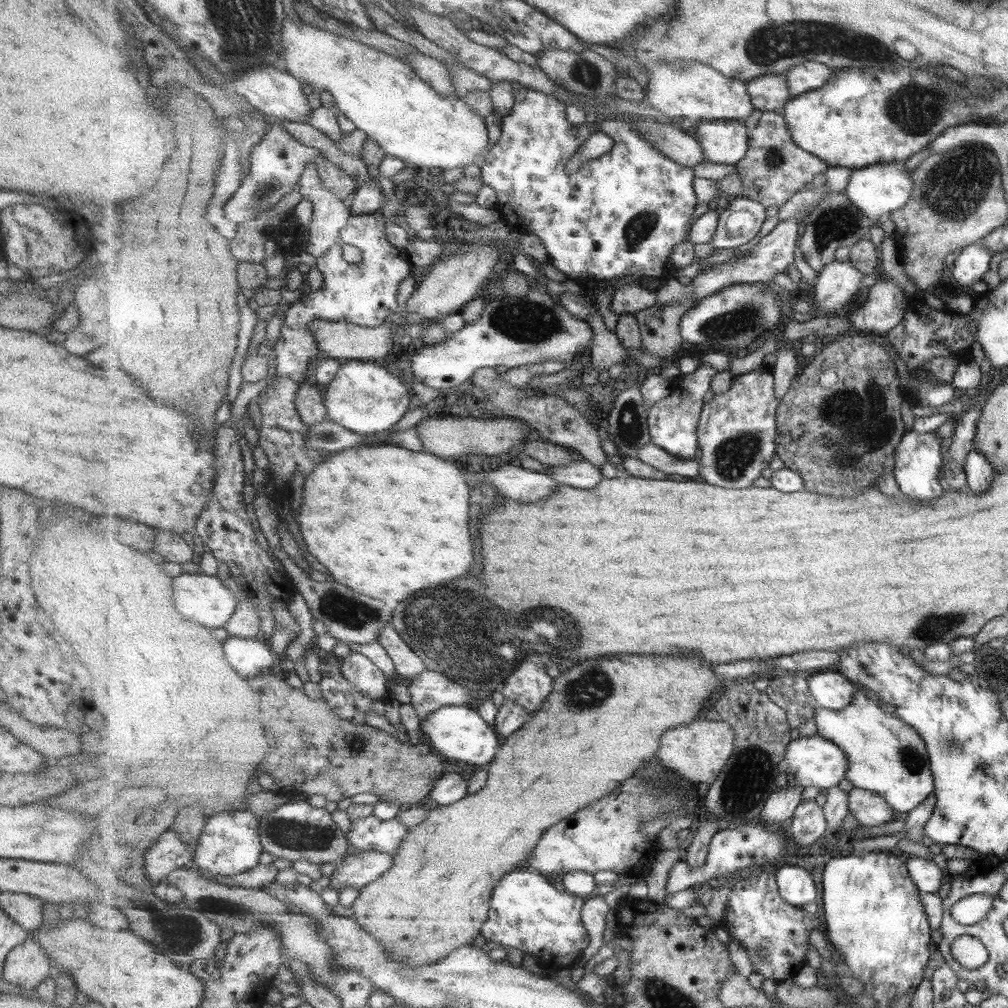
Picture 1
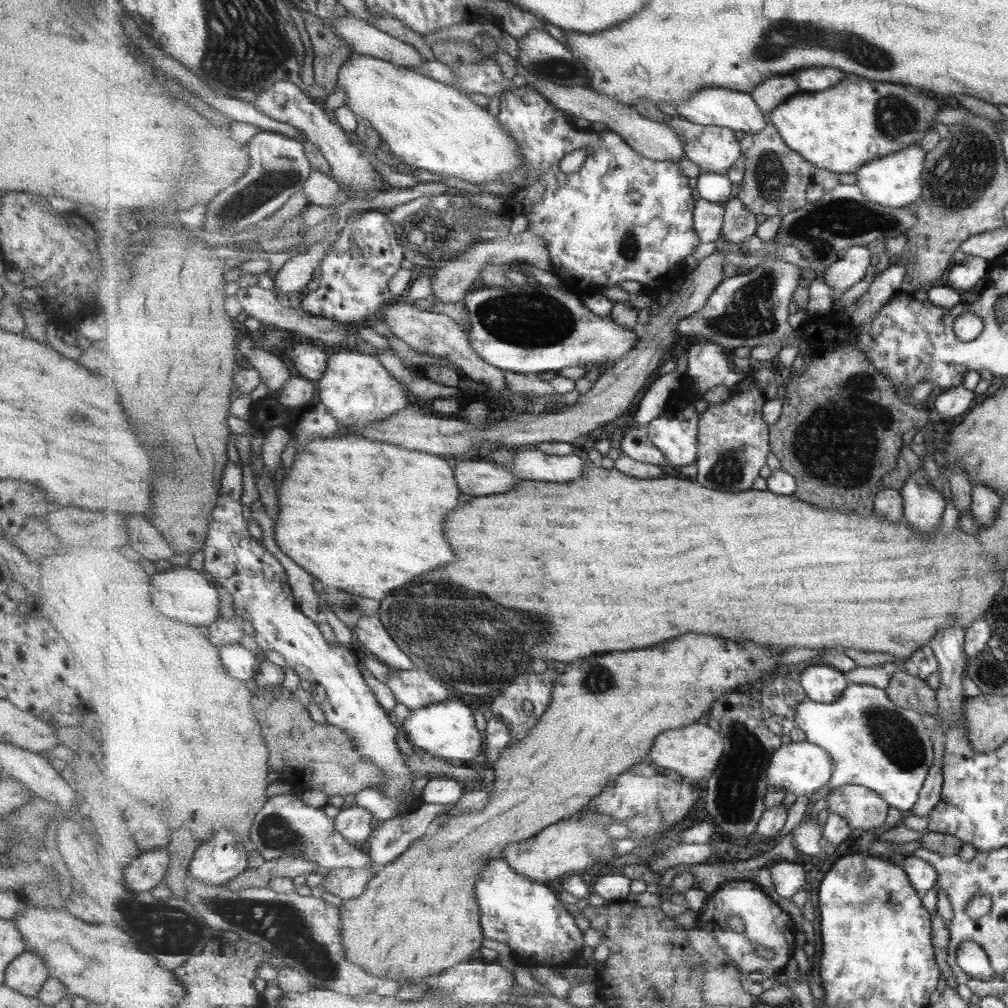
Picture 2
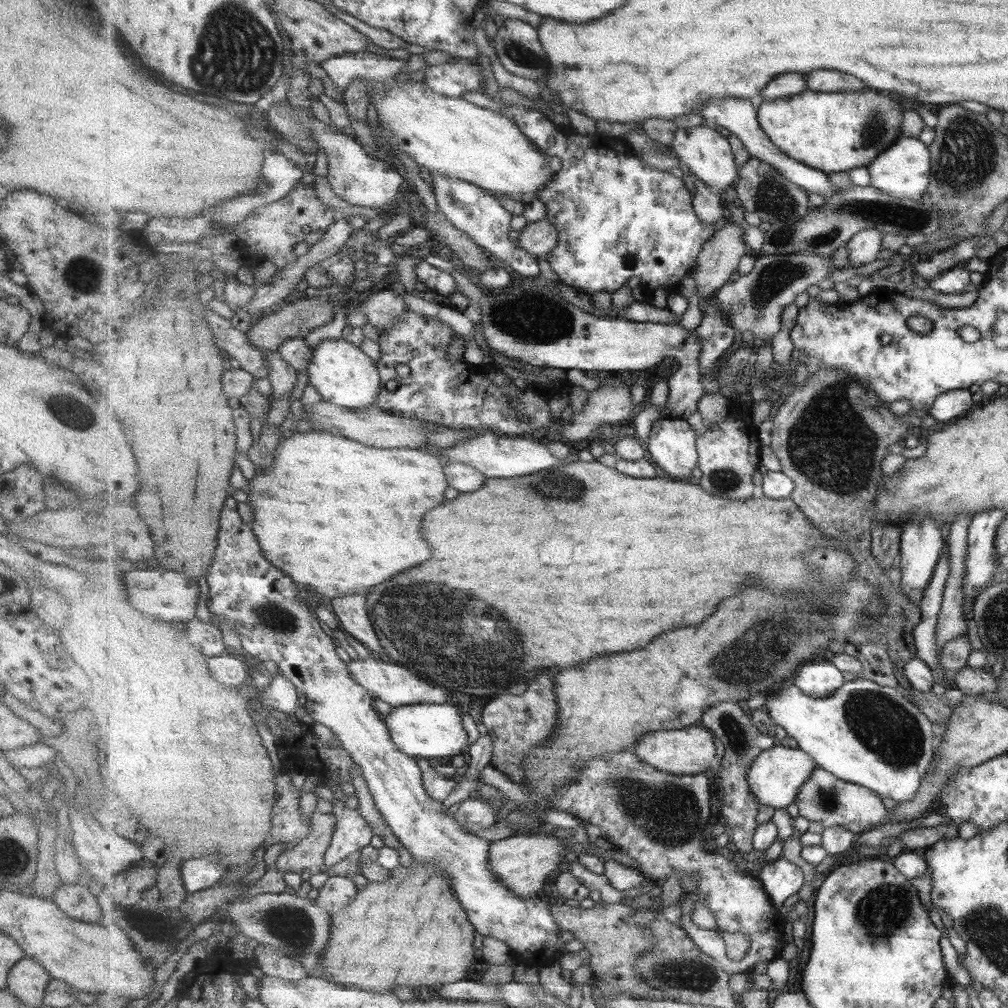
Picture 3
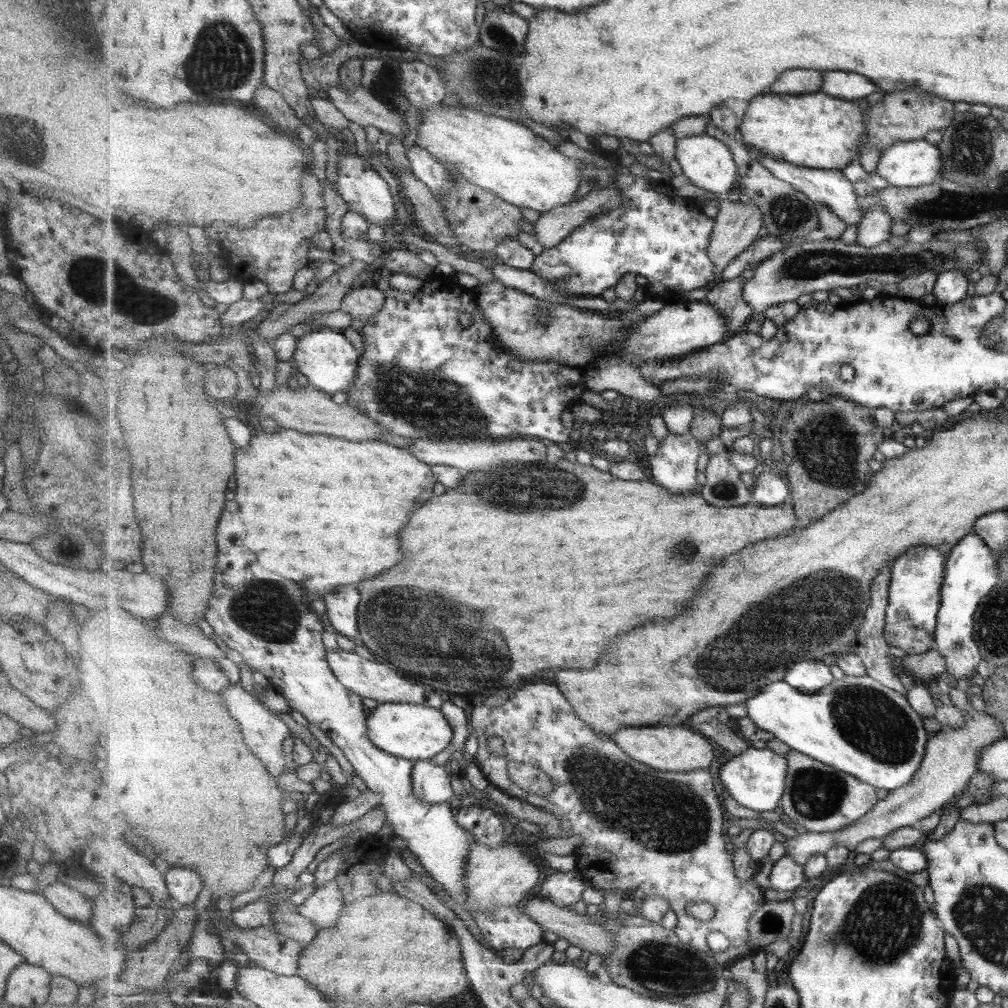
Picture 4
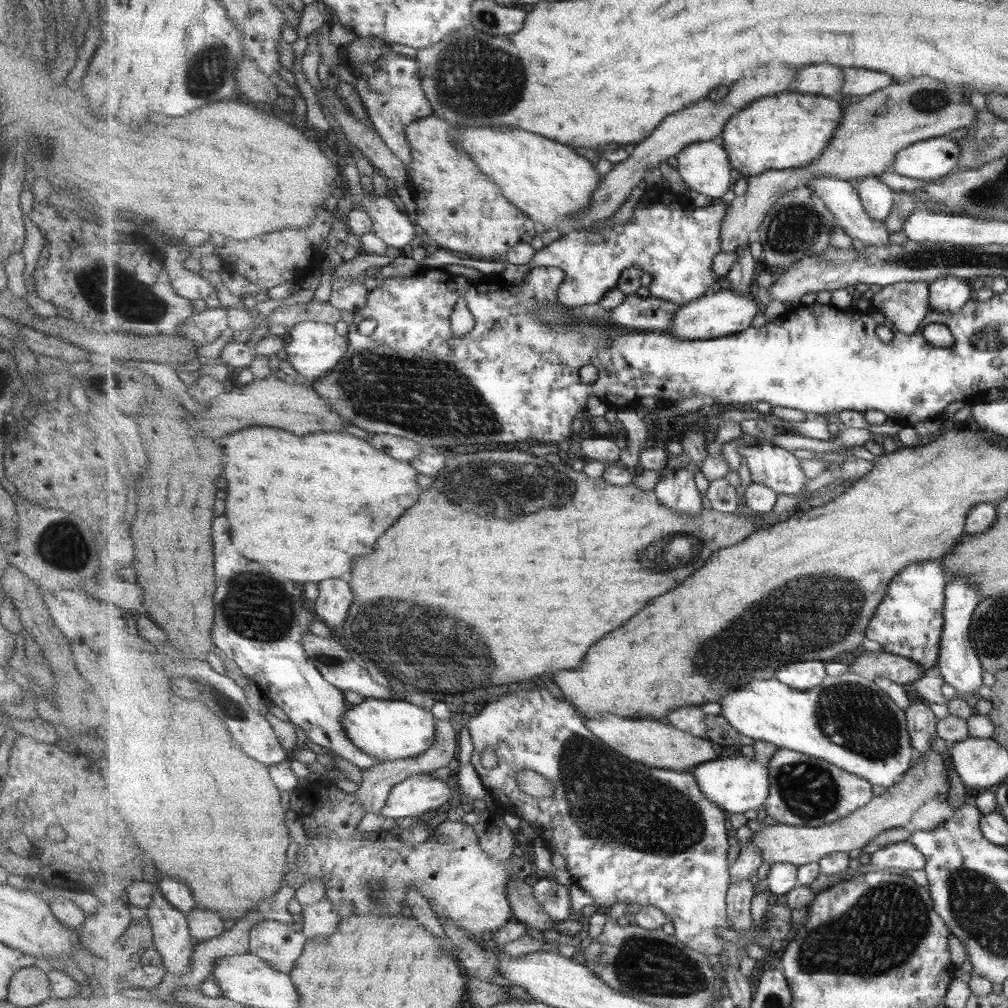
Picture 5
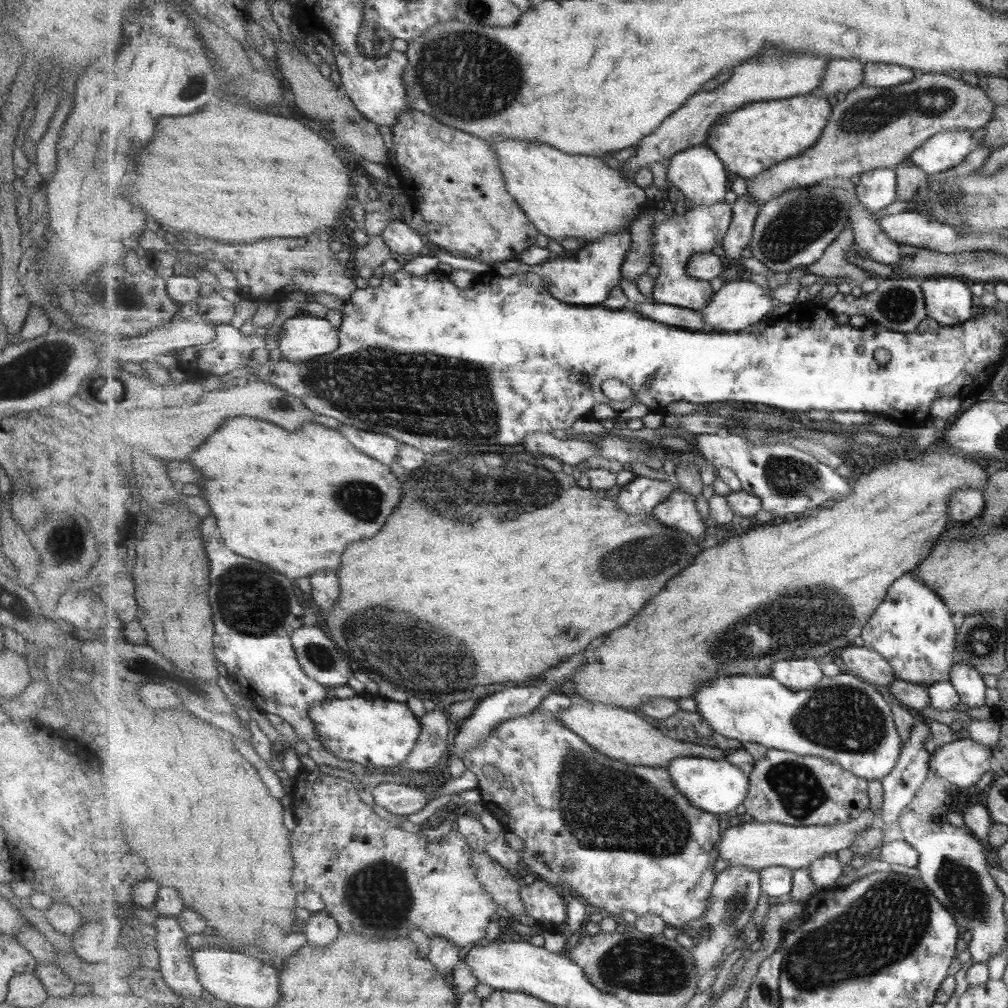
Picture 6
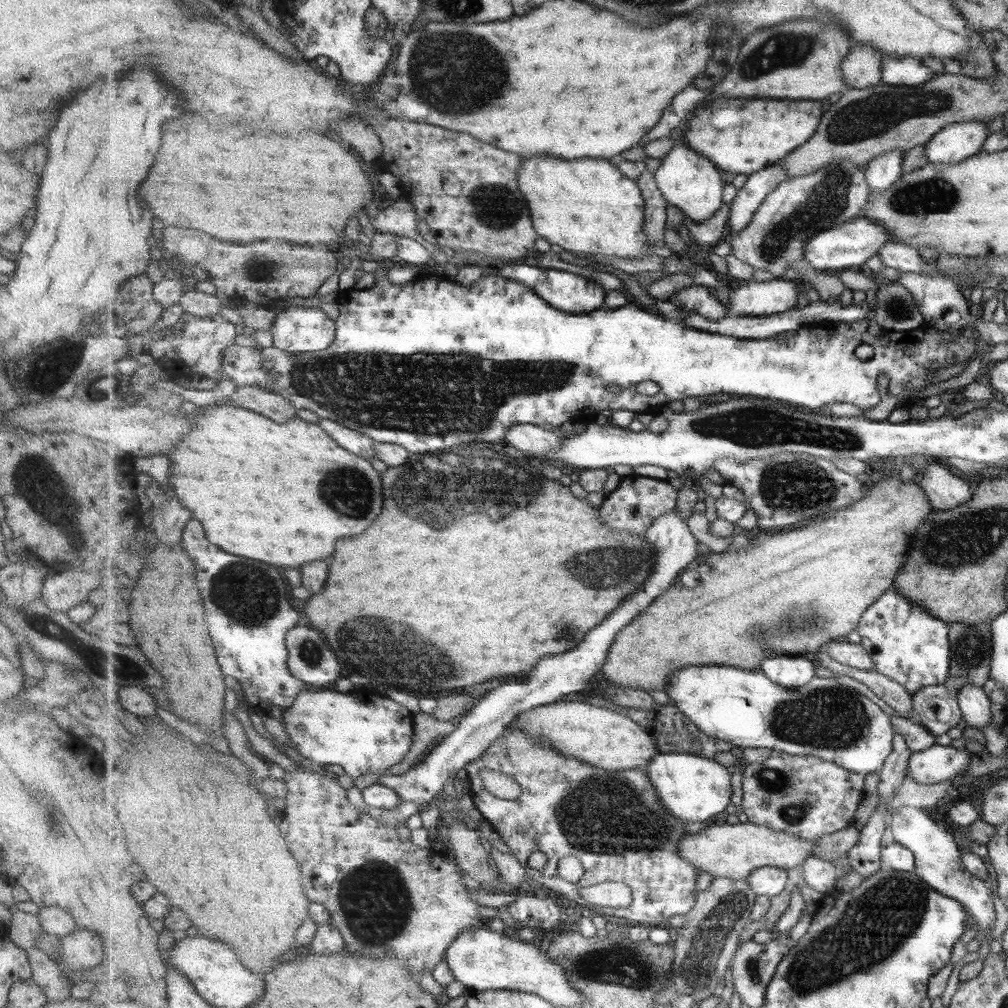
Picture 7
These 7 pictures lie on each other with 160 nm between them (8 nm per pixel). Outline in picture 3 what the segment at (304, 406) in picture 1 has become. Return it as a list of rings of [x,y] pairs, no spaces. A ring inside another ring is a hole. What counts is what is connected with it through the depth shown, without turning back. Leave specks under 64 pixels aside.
[[[279,351],[265,352],[266,362],[270,370],[268,376],[273,390],[273,401],[287,392],[291,392],[297,384],[297,369],[292,367]]]

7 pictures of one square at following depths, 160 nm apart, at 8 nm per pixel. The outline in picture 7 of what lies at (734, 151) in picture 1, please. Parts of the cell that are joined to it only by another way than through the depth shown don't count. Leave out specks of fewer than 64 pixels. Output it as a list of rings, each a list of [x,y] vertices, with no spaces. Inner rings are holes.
[[[685,143],[676,144],[662,160],[655,173],[657,184],[665,199],[689,218],[690,223],[702,223],[723,208],[723,178],[717,166]]]

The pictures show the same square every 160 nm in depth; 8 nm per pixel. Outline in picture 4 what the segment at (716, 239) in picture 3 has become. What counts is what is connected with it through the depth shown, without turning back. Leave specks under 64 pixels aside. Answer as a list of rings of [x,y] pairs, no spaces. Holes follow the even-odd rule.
[[[723,198],[718,200],[719,213],[715,217],[716,227],[712,234],[712,244],[710,244],[710,255],[715,264],[715,276],[723,274],[725,268],[733,262],[741,253],[744,253],[757,239],[759,232],[764,226],[764,212],[753,201],[741,203],[739,201],[730,202]]]

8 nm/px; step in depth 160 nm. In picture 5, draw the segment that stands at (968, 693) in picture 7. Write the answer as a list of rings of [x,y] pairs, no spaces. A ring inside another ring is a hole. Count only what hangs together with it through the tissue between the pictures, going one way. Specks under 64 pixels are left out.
[[[954,576],[945,583],[945,605],[944,605],[944,632],[940,637],[940,653],[936,667],[941,674],[944,684],[952,687],[955,691],[972,692],[976,694],[982,685],[981,664],[975,652],[969,646],[969,622],[973,608],[978,604],[978,592],[976,586],[966,578]]]

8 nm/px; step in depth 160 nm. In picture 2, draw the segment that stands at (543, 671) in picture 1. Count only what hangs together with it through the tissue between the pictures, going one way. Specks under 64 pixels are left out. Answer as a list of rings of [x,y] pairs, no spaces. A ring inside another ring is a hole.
[[[525,674],[507,686],[501,698],[495,698],[492,714],[510,728],[512,742],[525,740],[552,704],[551,694],[553,682],[549,678],[543,678],[543,674]],[[525,700],[533,704],[530,714],[523,710]]]

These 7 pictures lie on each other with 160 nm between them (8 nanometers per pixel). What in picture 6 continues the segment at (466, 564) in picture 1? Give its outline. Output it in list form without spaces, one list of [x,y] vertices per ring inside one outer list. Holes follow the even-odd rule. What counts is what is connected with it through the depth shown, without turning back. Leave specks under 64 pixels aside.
[[[237,416],[225,421],[225,426],[219,428],[219,432],[215,432],[193,456],[191,456],[191,464],[203,472],[203,492],[205,492],[205,500],[211,506],[213,516],[217,518],[217,524],[221,528],[223,540],[229,548],[233,548],[233,552],[237,552],[239,556],[251,558],[251,560],[259,560],[263,564],[269,564],[271,568],[275,568],[277,572],[285,574],[287,578],[303,578],[303,576],[311,576],[313,572],[319,570],[335,570],[341,562],[341,554],[345,552],[347,544],[351,542],[359,542],[363,538],[373,538],[385,524],[387,518],[393,514],[393,508],[401,502],[404,486],[397,476],[391,473],[389,465],[383,464],[381,461],[371,458],[367,453],[361,452],[355,445],[343,436],[342,431],[338,429],[327,428],[323,424],[305,423],[297,430],[289,432],[289,429],[281,428],[281,425],[270,423],[266,420],[256,419],[249,416]]]

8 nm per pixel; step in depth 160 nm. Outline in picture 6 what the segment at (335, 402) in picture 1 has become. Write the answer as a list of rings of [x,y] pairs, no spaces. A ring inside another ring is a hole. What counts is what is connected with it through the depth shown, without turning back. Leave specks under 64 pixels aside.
[[[297,314],[283,323],[277,354],[294,363],[309,362],[340,347],[340,331],[325,317]]]

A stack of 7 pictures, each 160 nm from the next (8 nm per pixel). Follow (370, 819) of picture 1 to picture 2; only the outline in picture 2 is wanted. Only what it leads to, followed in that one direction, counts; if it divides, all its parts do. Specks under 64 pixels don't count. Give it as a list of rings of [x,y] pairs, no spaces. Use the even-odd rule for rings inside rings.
[[[423,802],[415,811],[382,821],[373,829],[369,841],[369,854],[374,864],[384,866],[395,862],[419,838],[429,832],[431,822],[442,814],[446,805]]]

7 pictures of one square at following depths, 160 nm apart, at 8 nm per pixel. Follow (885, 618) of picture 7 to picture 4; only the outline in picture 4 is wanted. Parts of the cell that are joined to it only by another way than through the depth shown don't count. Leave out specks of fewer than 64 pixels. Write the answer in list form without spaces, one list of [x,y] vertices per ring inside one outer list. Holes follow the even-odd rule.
[[[918,544],[895,559],[891,567],[891,586],[885,639],[908,655],[923,654],[934,647],[935,614],[939,612],[939,586],[943,576],[945,556],[930,546]]]

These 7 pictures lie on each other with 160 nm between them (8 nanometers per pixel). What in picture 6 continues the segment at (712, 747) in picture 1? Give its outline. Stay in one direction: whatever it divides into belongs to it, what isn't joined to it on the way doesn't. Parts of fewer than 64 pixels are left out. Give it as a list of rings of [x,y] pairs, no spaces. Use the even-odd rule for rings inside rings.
[[[573,701],[571,705],[569,705],[565,710],[560,711],[558,714],[558,718],[560,718],[560,721],[567,727],[569,728],[569,730],[572,730],[575,734],[578,734],[579,736],[581,736],[581,739],[583,739],[583,741],[585,741],[585,743],[587,743],[587,745],[589,745],[589,747],[591,747],[591,749],[595,749],[597,750],[597,752],[601,753],[601,755],[605,754],[605,756],[609,756],[609,758],[615,758],[615,760],[619,760],[621,762],[627,762],[627,764],[633,764],[633,766],[651,766],[651,768],[657,768],[657,766],[661,766],[663,768],[668,768],[669,766],[669,762],[671,762],[671,760],[675,760],[677,758],[679,758],[679,756],[693,756],[693,757],[697,757],[697,758],[709,758],[715,761],[719,761],[722,759],[725,759],[725,754],[728,753],[727,752],[723,752],[723,750],[721,750],[721,748],[711,748],[711,746],[699,746],[698,743],[689,743],[689,742],[685,742],[683,743],[682,741],[675,741],[671,738],[669,738],[669,736],[665,736],[663,732],[660,731],[659,728],[657,728],[655,725],[650,723],[650,720],[648,718],[646,718],[644,715],[640,714],[639,712],[636,712],[635,710],[623,710],[623,708],[619,708],[616,706],[608,705],[608,704],[603,704],[603,703],[594,703],[591,701],[581,701],[579,703]]]

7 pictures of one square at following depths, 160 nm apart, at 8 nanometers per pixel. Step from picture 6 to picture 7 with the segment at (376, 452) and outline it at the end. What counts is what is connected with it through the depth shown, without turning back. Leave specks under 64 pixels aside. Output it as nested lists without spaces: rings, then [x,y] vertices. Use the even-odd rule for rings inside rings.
[[[332,418],[319,419],[318,425],[345,450],[365,457],[367,460],[375,458],[374,444],[376,441],[366,434],[351,430],[351,428],[335,422]]]

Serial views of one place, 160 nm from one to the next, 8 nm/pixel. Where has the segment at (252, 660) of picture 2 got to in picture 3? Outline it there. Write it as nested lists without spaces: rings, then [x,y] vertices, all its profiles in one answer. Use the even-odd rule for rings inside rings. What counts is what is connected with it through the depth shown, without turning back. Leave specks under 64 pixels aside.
[[[229,652],[225,655],[208,657],[209,671],[221,685],[239,689],[249,676],[252,666],[243,661],[240,654]]]

